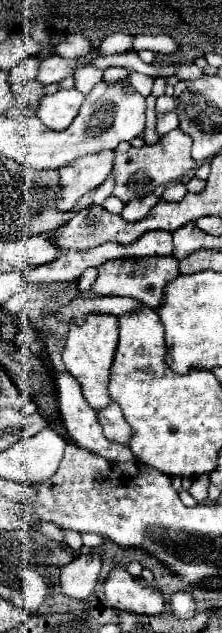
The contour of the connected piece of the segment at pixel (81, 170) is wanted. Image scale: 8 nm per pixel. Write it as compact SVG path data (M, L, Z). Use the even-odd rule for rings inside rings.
M105 150L95 156L85 156L69 168L61 168L59 170L61 194L57 194L55 198L57 208L69 212L83 194L103 184L105 178L111 174L113 156L115 154L111 150Z

